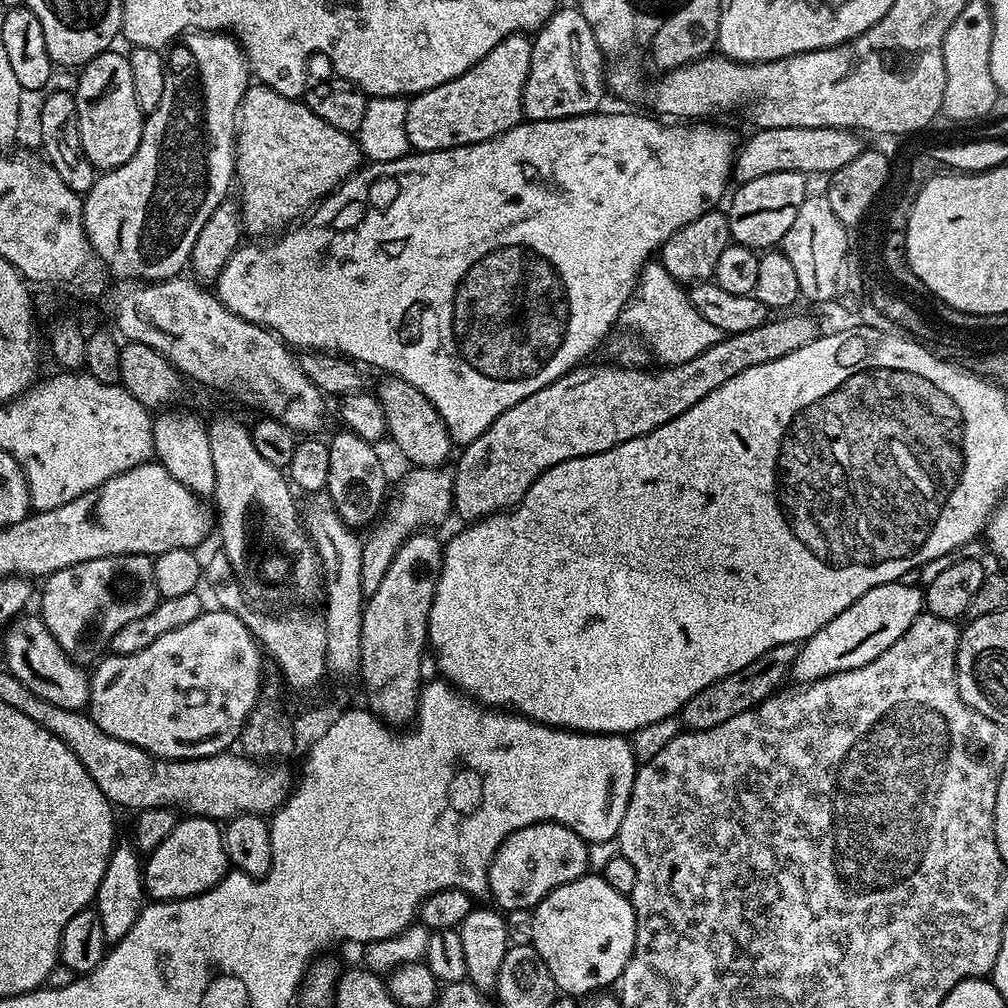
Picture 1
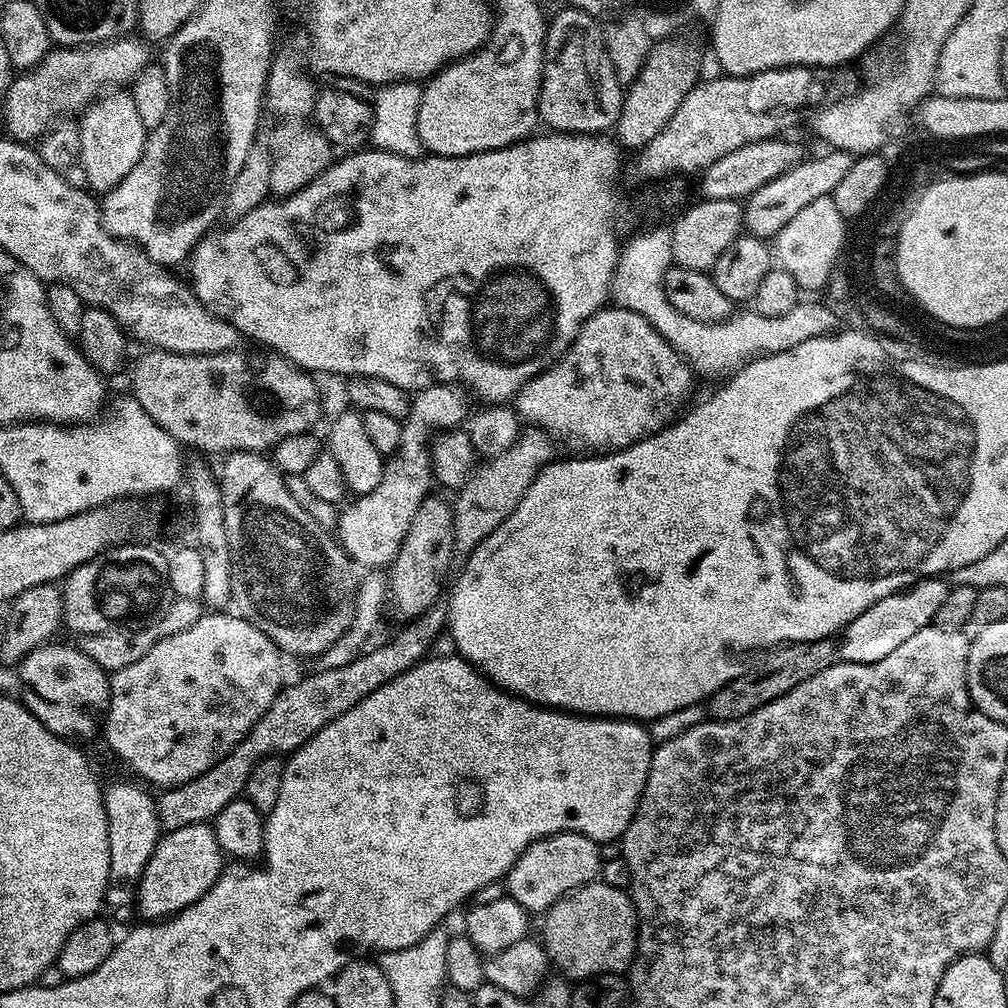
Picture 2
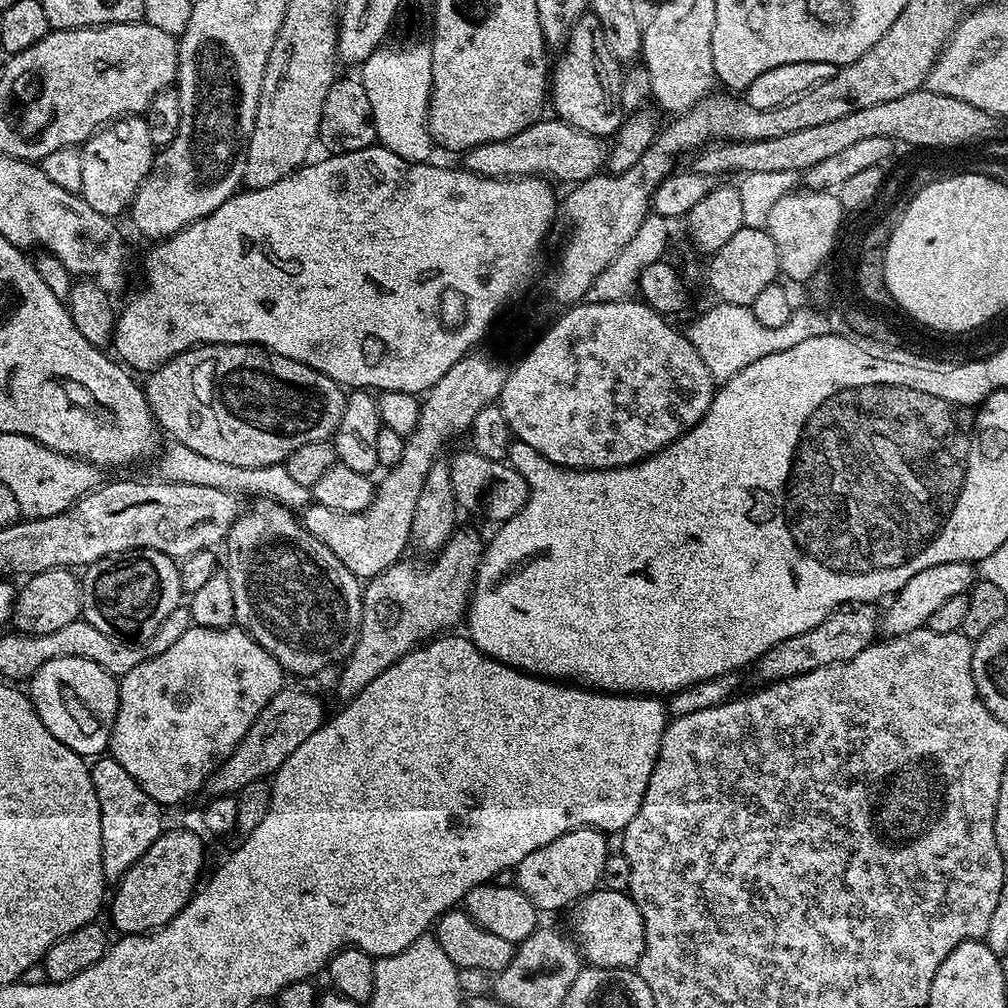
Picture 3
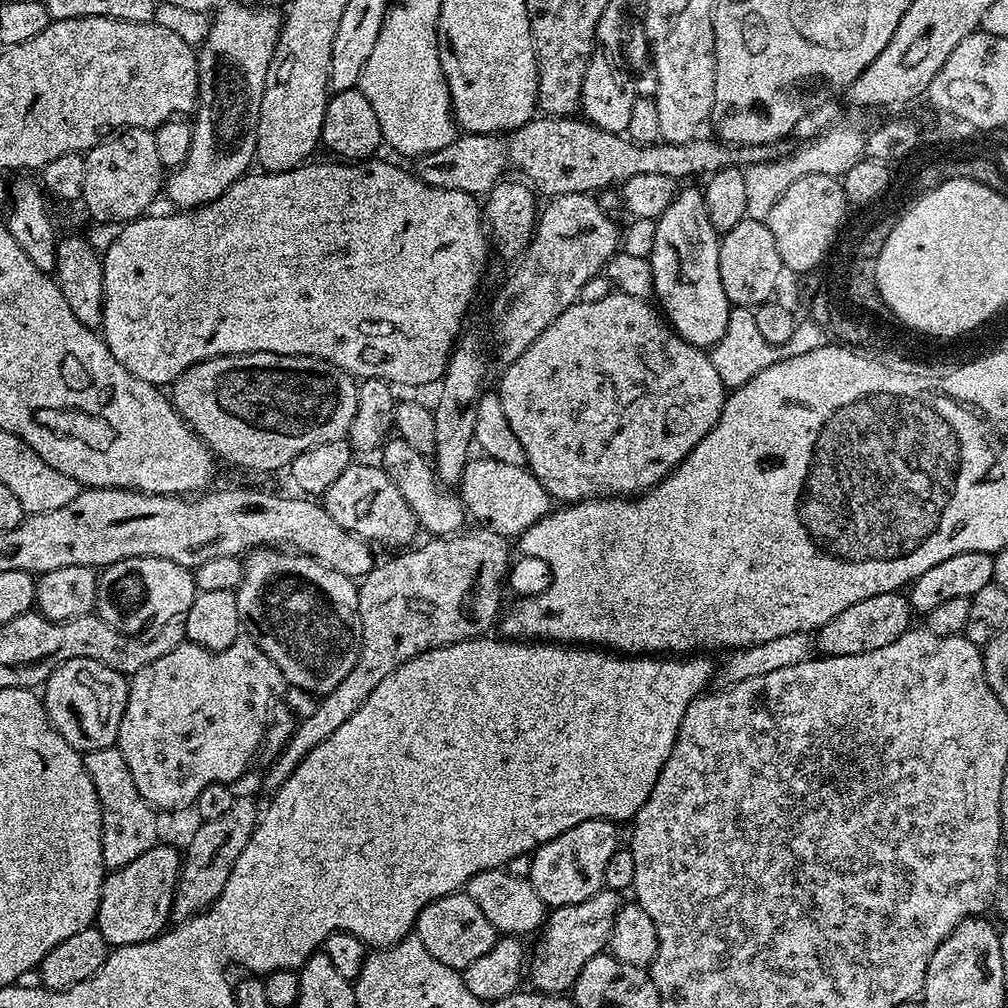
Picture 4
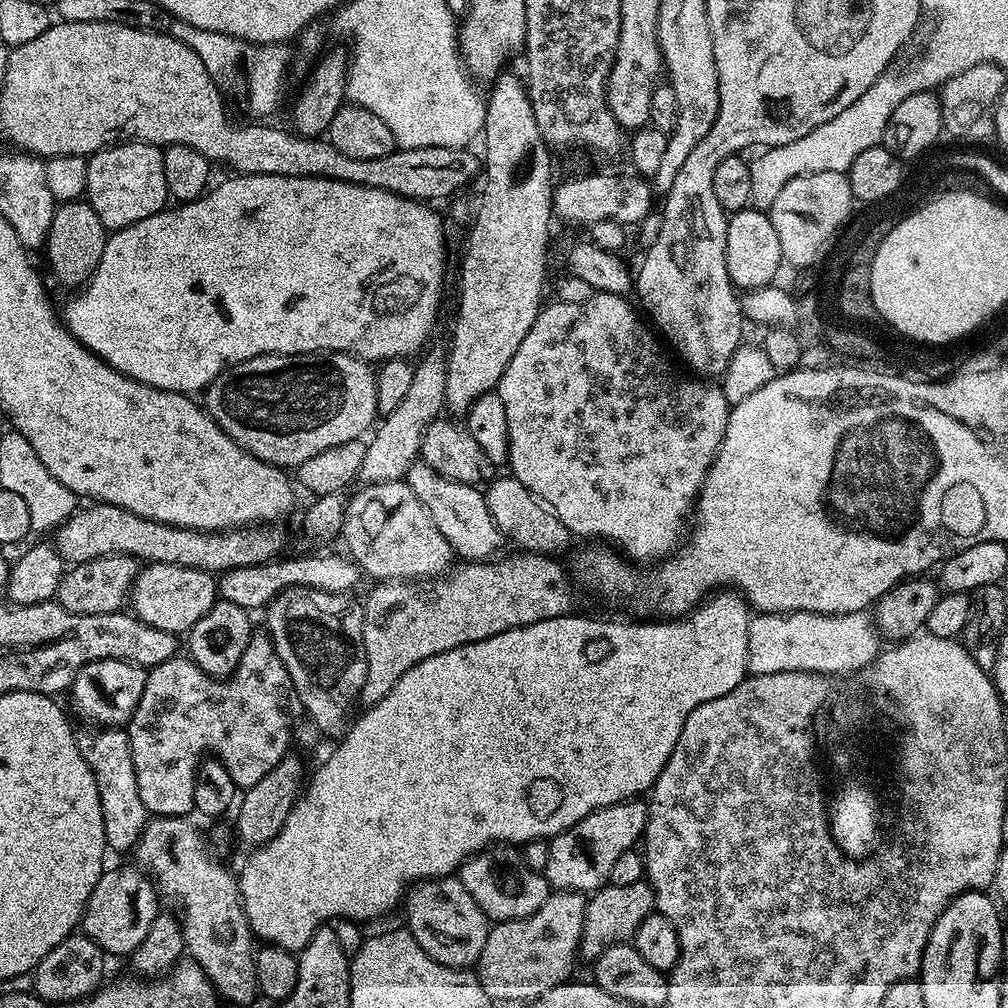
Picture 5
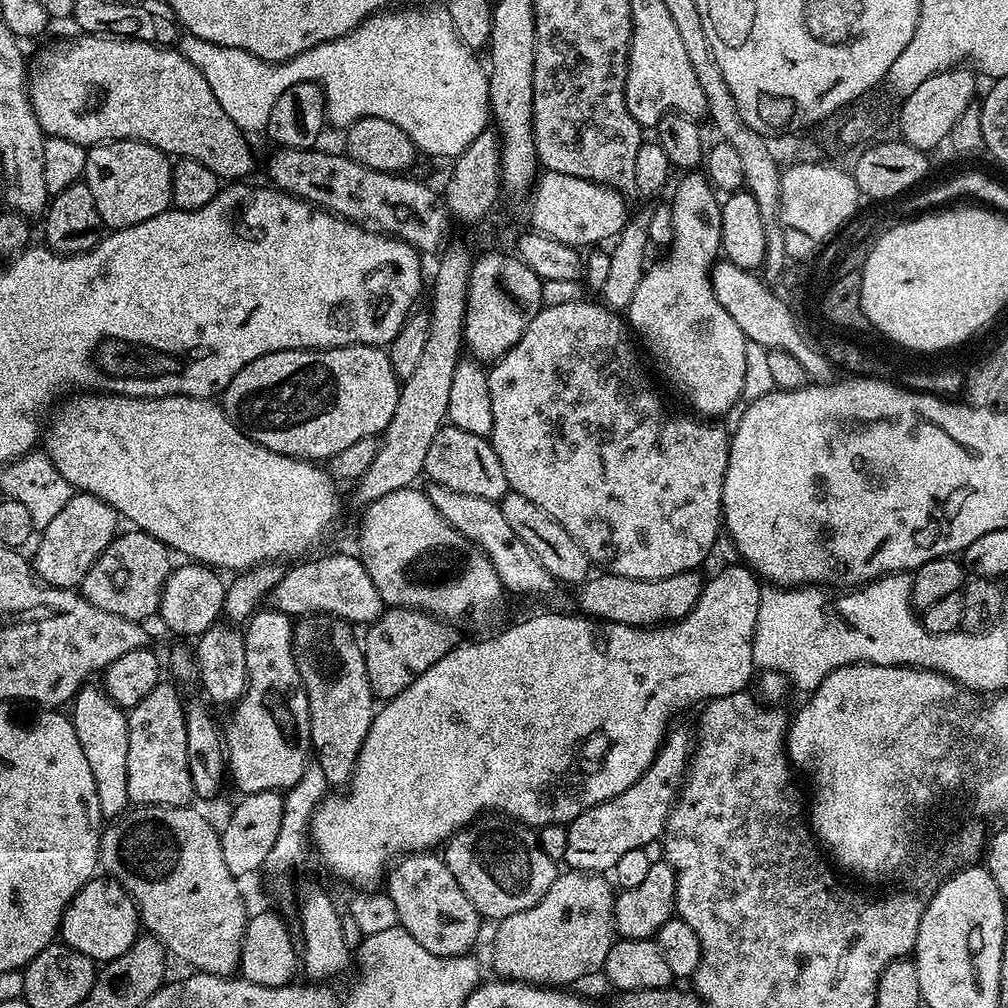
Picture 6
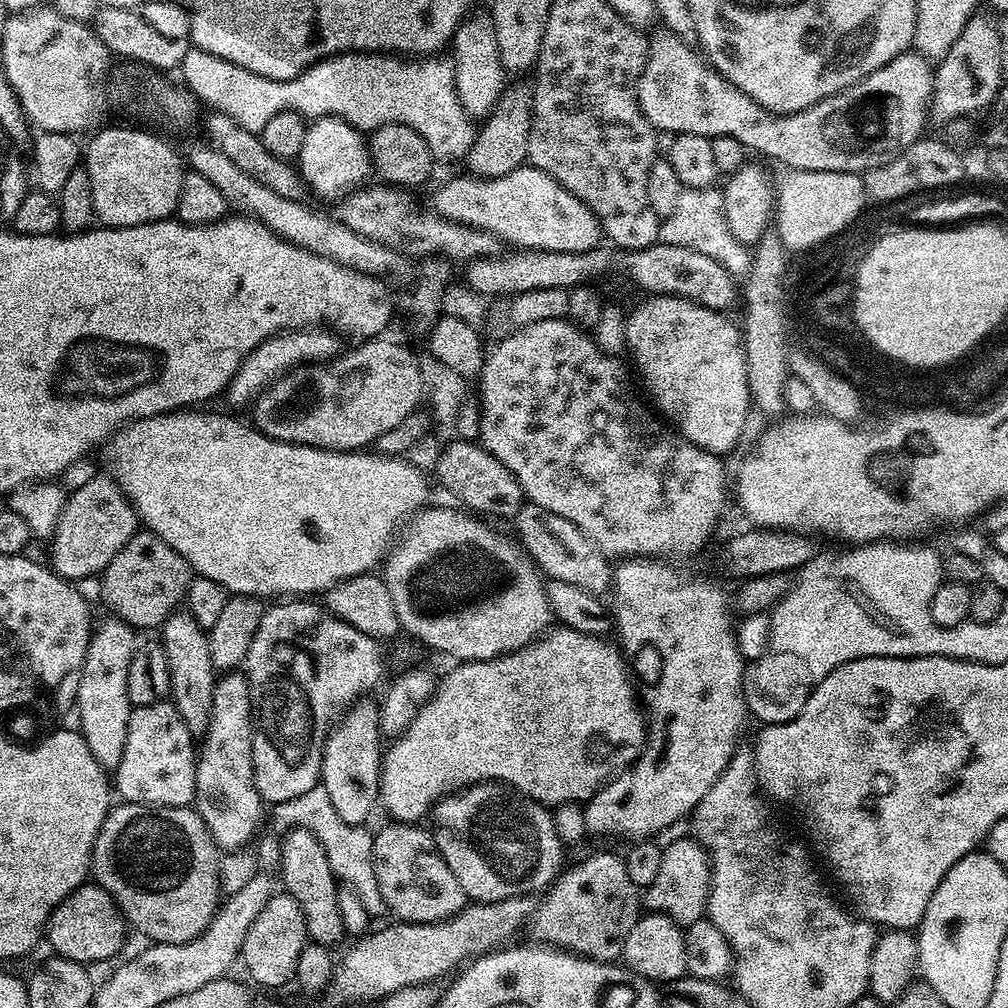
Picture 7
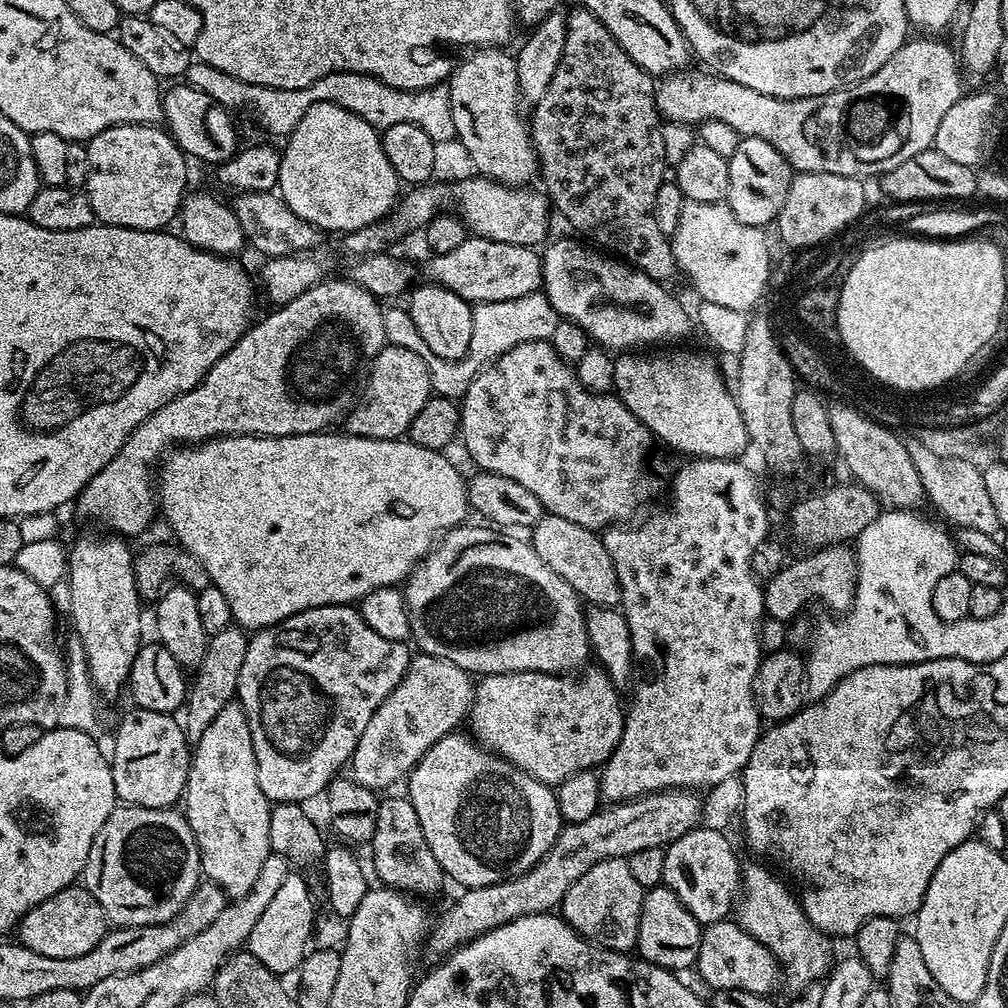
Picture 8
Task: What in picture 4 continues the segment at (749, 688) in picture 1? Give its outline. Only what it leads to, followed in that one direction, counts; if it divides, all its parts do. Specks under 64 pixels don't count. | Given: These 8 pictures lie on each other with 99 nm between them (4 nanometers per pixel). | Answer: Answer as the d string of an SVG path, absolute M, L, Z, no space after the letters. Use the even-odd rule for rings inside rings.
M903 591L874 594L874 598L862 598L862 602L846 606L842 614L830 618L830 622L816 629L814 639L817 653L826 656L849 656L890 646L890 642L894 642L902 633L913 627L912 616L914 617L912 601Z

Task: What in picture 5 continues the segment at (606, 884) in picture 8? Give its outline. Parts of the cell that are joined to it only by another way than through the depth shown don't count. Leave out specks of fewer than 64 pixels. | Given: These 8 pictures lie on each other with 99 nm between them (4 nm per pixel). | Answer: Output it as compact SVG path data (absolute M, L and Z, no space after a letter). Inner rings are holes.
M556 890L534 914L517 920L502 920L489 927L486 946L482 946L482 954L474 965L478 982L482 990L486 990L489 1001L530 1002L554 986L569 983L572 967L578 961L585 903L585 893Z

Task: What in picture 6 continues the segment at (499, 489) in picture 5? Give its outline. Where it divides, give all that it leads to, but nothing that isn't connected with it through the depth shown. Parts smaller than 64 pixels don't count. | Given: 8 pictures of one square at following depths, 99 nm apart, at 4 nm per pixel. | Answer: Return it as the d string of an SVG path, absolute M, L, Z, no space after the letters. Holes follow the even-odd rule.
M511 490L505 493L499 506L507 525L518 534L518 538L533 552L534 558L538 558L538 562L542 562L542 566L546 566L548 573L561 585L579 586L588 579L590 561L587 554L582 546L578 546L578 542L574 542L574 538L570 538L570 534L566 534L566 530L562 530L562 526L558 526L558 522L554 522L554 518L550 518L550 514L546 514L546 510L541 510L534 506L534 502L530 502L530 498L522 498L522 494Z

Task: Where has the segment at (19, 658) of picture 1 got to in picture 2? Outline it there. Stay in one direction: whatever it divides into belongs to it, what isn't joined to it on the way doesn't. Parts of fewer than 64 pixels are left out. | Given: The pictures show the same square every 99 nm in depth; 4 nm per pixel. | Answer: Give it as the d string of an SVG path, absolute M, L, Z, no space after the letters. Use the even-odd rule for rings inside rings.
M47 642L26 653L18 665L22 703L56 736L72 742L88 740L102 728L108 706L109 673L104 672L79 647Z

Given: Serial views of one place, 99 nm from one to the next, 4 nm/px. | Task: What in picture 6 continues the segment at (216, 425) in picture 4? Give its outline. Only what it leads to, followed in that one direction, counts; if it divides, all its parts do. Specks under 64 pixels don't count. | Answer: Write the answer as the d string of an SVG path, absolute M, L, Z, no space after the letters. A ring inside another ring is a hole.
M351 344L345 348L305 350L291 348L271 352L250 362L222 393L224 413L248 439L296 460L327 462L358 438L380 436L386 430L400 398L401 379L396 376L387 351L374 344Z

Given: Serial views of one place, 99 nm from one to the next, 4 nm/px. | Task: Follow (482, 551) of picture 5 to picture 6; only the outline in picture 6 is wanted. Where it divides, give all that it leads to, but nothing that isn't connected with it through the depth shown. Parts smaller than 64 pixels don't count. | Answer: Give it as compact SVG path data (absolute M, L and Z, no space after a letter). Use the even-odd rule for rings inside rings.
M431 483L428 488L426 494L430 498L431 504L460 534L467 540L474 541L487 553L507 591L520 592L530 596L544 596L547 592L558 588L558 581L548 573L546 566L542 566L542 562L538 562L538 558L534 558L529 547L507 525L497 501L460 494L436 483Z

